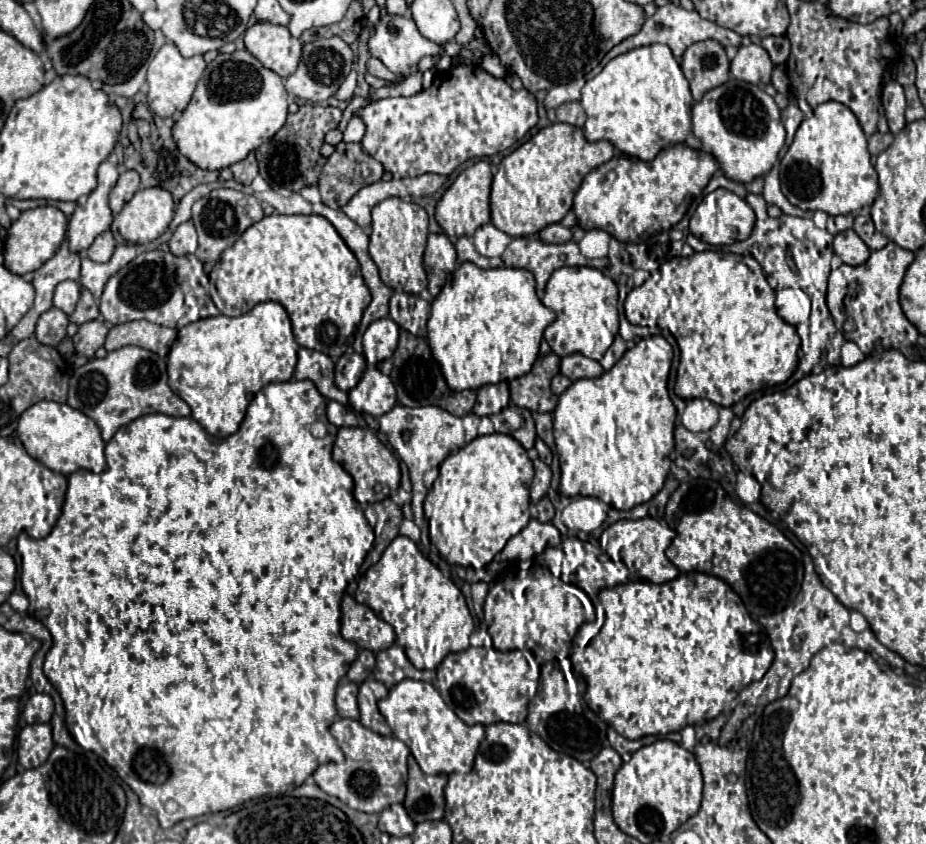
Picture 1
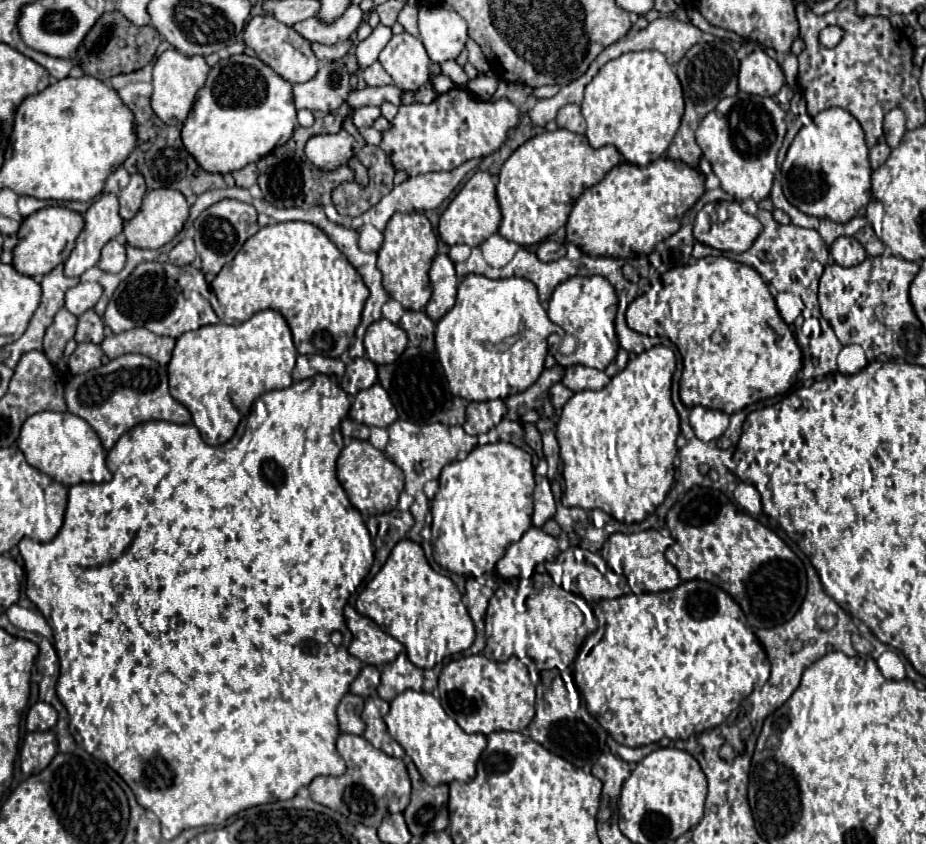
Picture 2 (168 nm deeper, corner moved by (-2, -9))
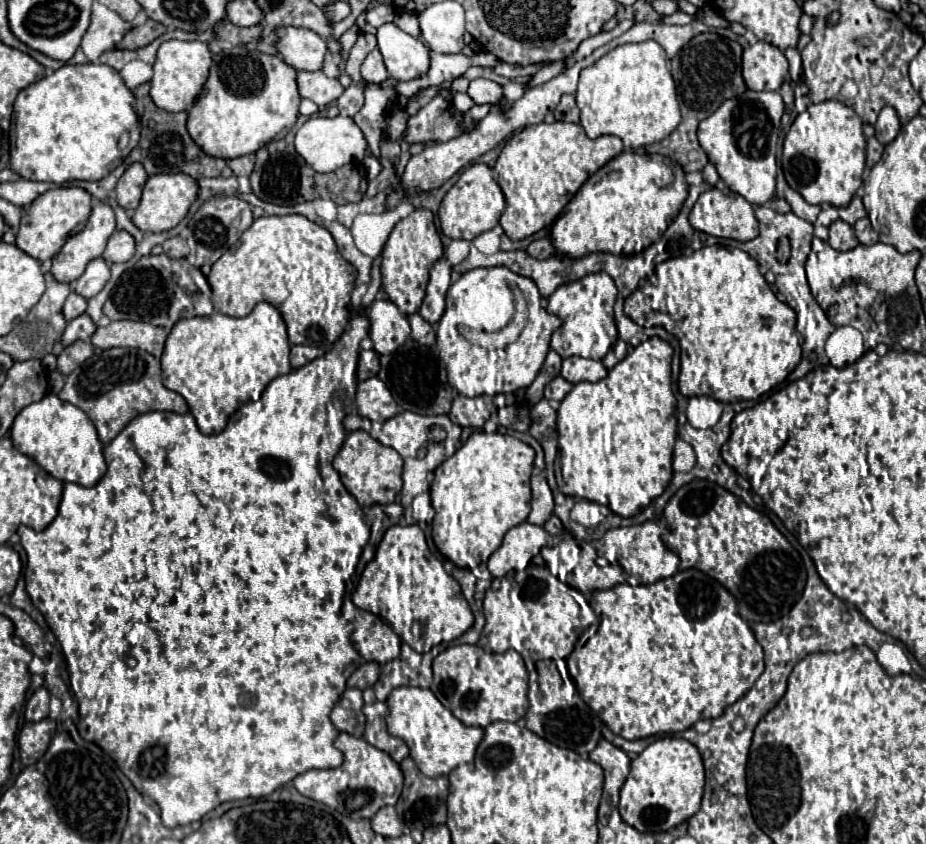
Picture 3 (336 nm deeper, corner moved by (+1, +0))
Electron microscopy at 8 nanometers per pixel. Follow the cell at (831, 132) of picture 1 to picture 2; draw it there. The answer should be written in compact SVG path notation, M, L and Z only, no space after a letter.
M826 109L812 119L812 125L802 127L794 137L786 161L782 163L782 187L786 199L802 213L848 223L868 205L870 189L869 148L864 141L860 123L844 109Z

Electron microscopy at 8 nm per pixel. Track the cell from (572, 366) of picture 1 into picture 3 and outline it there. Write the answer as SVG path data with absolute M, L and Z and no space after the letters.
M571 356L571 358L563 360L561 376L571 384L577 384L583 380L597 382L607 376L607 368L603 366L601 360L587 360L581 356Z

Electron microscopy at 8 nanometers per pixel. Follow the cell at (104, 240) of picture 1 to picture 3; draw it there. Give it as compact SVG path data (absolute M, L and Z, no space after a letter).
M115 232L107 242L103 258L113 264L127 262L133 258L133 254L135 254L135 238L129 232Z

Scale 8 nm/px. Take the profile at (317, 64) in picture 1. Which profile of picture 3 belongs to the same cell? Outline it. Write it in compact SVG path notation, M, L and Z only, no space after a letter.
M321 70L319 72L299 72L297 74L299 94L301 98L313 100L319 108L329 106L343 94L343 86L335 78L327 78Z

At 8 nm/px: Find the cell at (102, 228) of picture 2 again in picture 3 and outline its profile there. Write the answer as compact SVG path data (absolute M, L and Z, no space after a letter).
M105 202L93 206L87 226L79 234L71 236L63 244L63 248L53 256L49 270L53 278L65 284L77 280L83 274L87 262L103 254L105 244L113 232L115 232L113 210Z

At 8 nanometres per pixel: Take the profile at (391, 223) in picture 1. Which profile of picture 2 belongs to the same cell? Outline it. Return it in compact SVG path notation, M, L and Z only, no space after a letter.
M394 213L384 229L384 243L378 249L378 269L384 275L384 289L388 295L402 303L404 309L422 311L430 299L428 269L436 255L436 235L426 215L420 213Z

